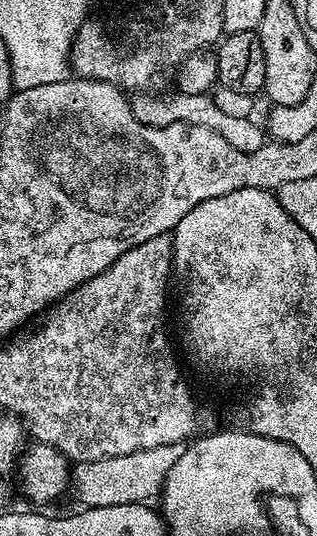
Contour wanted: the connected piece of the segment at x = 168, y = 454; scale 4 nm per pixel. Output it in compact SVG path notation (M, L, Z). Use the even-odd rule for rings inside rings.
M165 443L157 449L159 452L151 451L151 460L134 452L117 458L75 464L71 471L70 491L81 502L80 505L90 508L148 503L149 499L156 499L162 493L171 472L188 452L188 448L179 448L179 443ZM147 464L151 464L151 468L147 468ZM159 464L163 464L163 472L159 472Z

